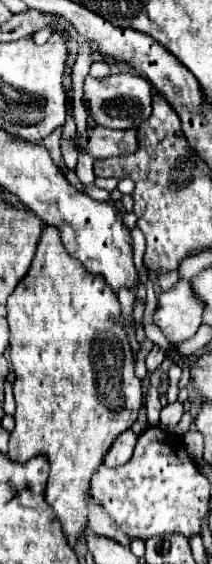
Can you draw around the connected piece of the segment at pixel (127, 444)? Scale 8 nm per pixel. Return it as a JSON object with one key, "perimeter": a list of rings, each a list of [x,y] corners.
{"perimeter":[[[132,430],[122,432],[120,436],[116,436],[116,440],[112,442],[110,450],[104,456],[104,464],[114,468],[114,466],[122,466],[132,458],[132,448],[136,446],[136,434]]]}

